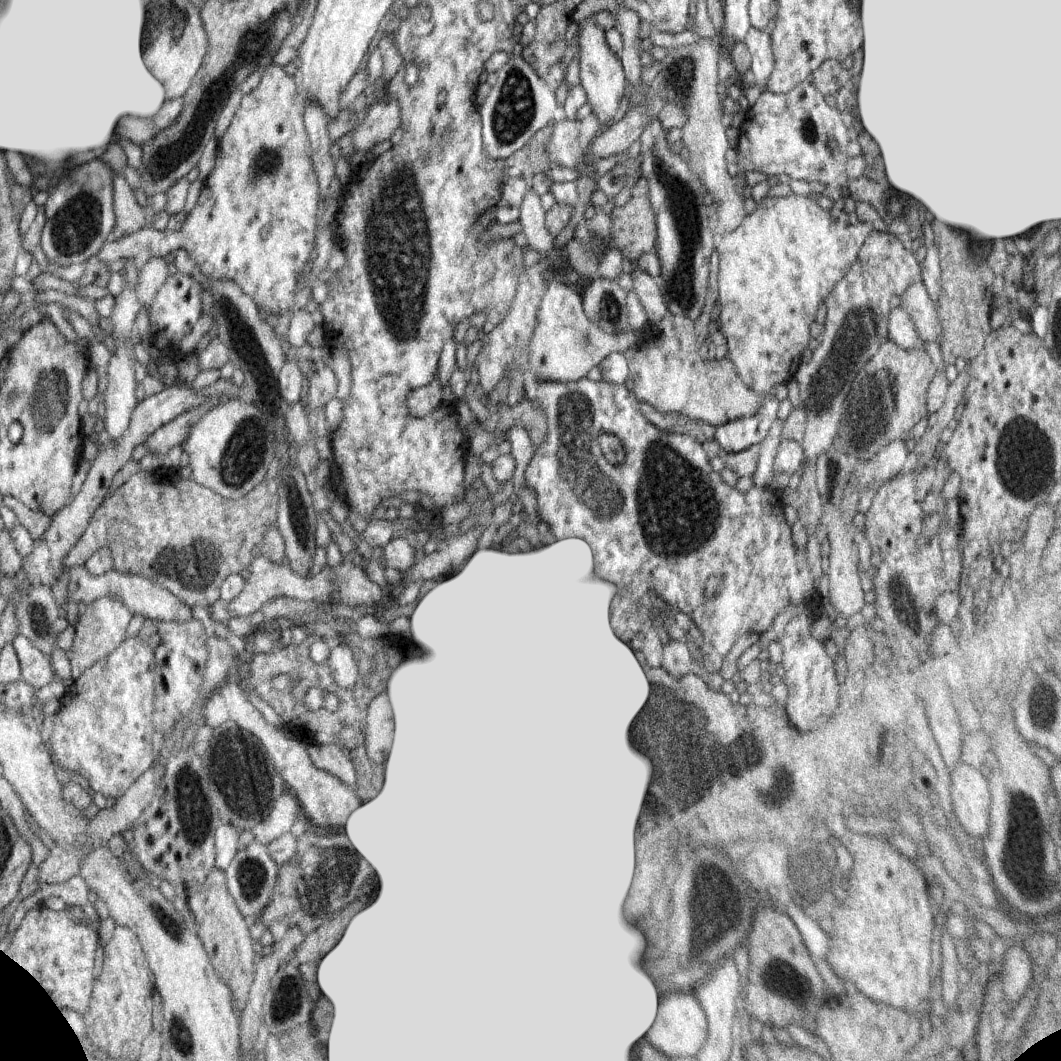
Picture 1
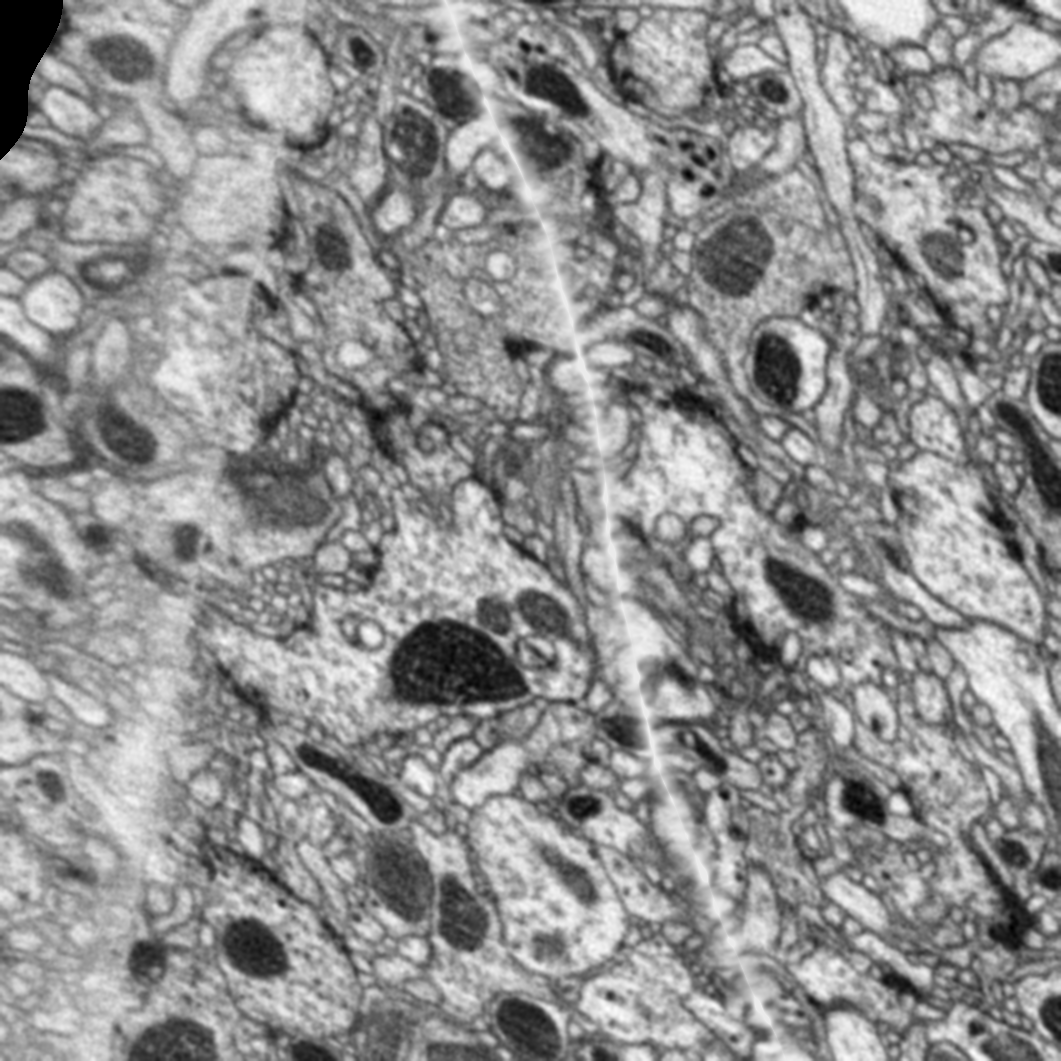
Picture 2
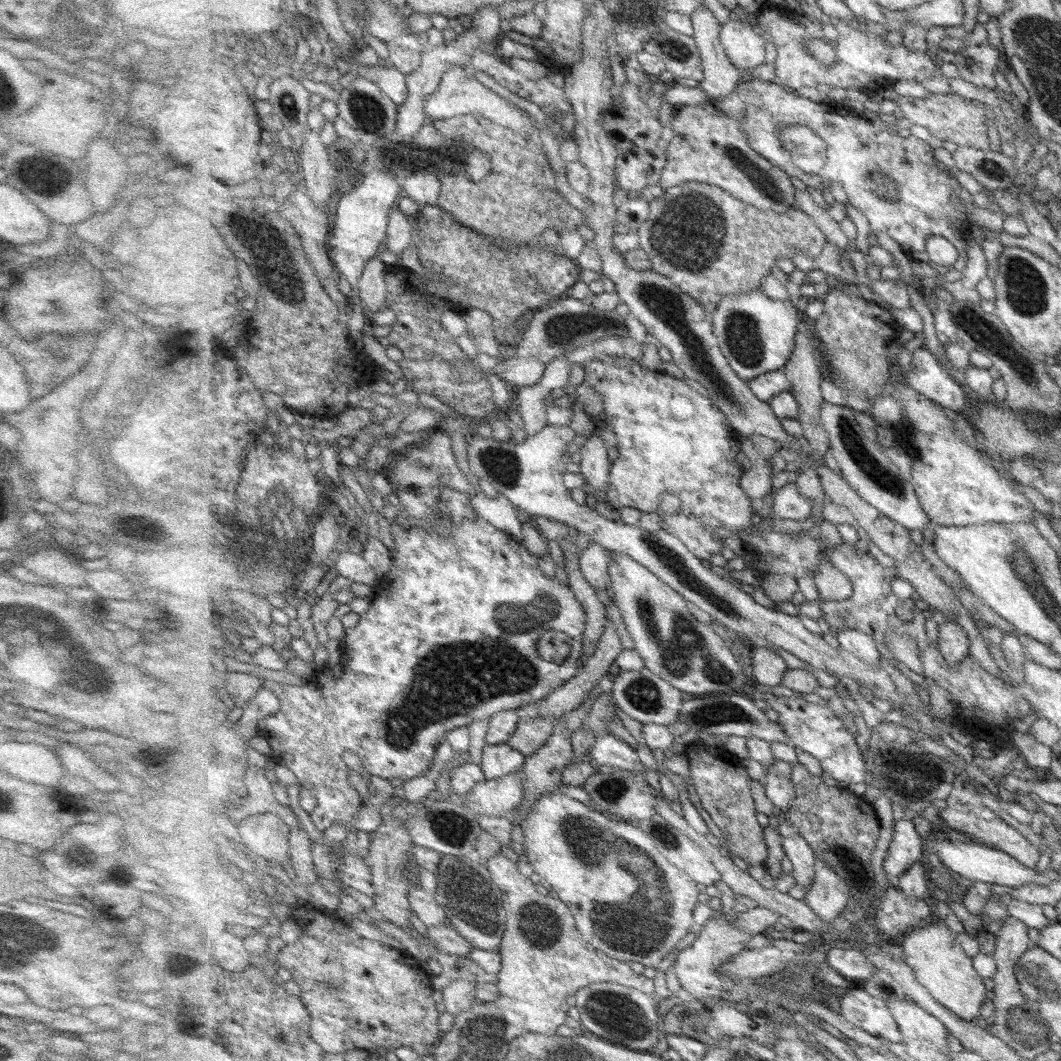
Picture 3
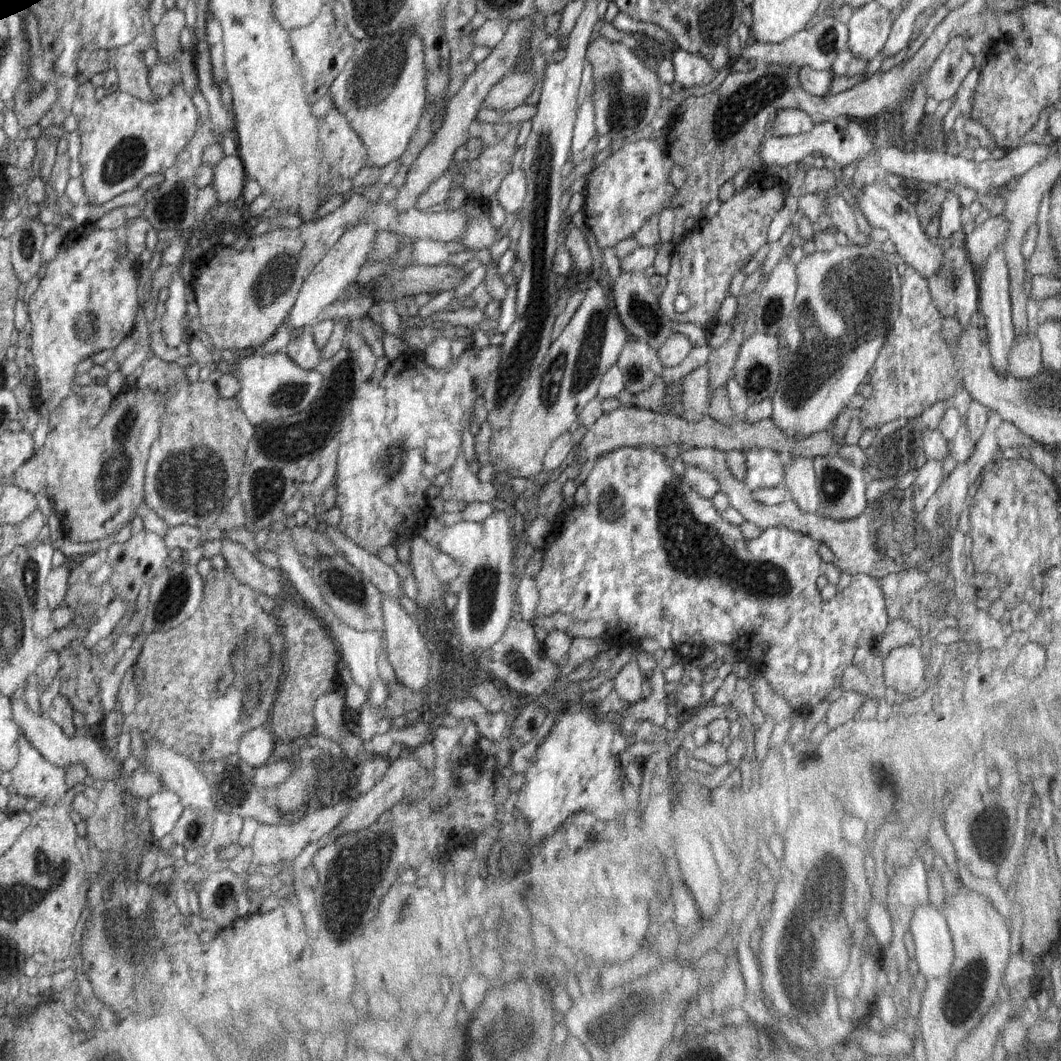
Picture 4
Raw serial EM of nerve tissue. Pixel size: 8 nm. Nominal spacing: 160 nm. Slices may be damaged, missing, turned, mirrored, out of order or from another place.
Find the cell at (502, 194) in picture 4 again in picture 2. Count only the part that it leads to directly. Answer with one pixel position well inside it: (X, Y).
(841, 726)

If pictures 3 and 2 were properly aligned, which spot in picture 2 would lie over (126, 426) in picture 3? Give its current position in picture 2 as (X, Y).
(154, 358)

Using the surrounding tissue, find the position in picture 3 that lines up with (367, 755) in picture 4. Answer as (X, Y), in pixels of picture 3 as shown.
(378, 298)

